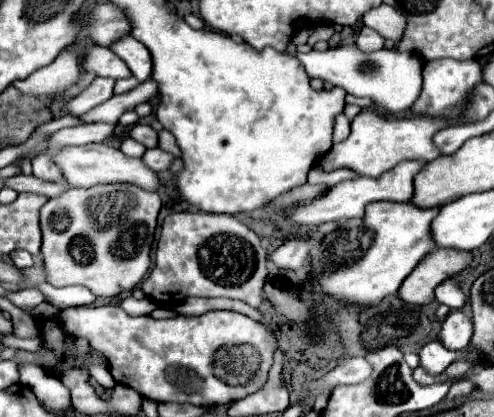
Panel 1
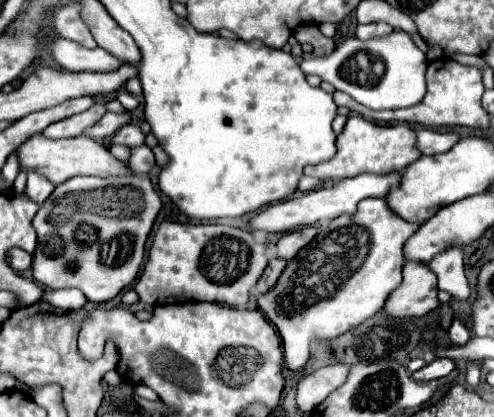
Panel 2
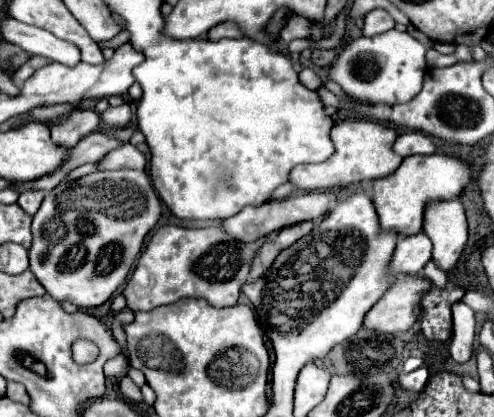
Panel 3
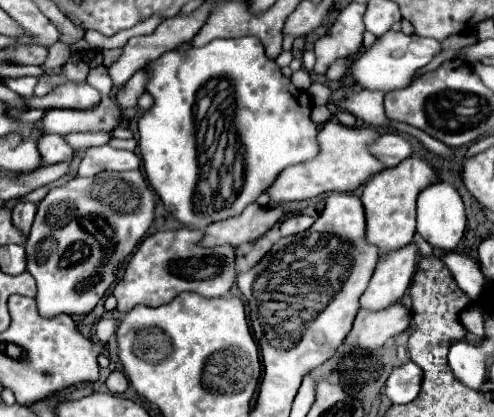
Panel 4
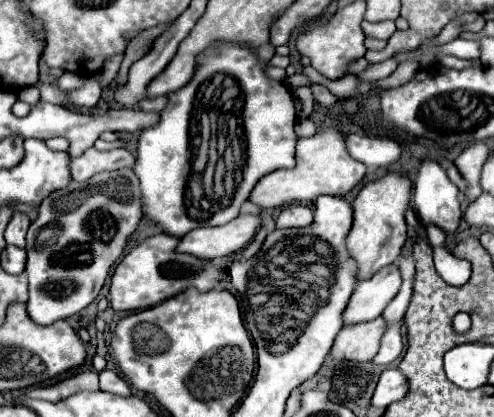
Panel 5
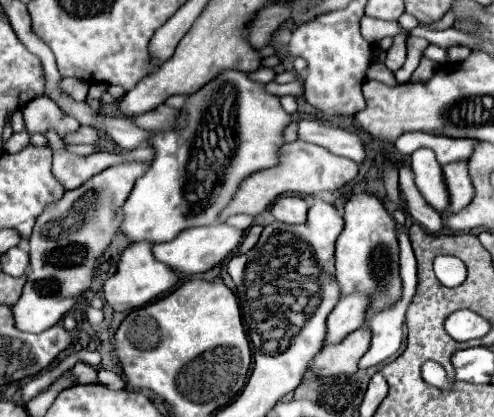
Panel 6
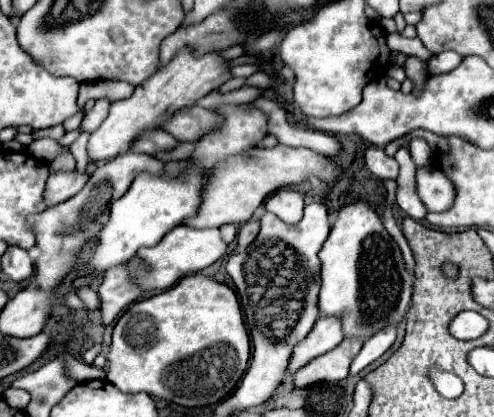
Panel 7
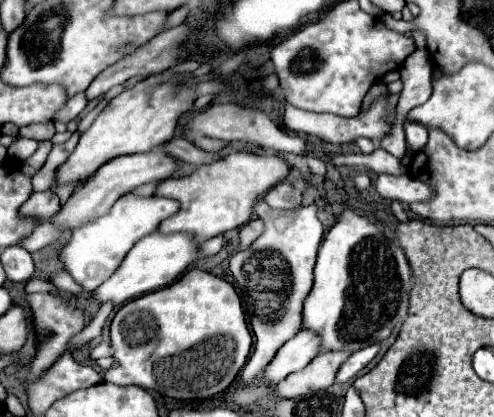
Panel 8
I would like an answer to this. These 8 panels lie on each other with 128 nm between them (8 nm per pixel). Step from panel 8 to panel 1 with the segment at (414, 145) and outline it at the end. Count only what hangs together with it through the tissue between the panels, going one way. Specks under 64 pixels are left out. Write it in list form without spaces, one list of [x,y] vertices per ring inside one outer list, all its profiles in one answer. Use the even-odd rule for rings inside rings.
[[[456,276],[446,278],[446,280],[436,288],[436,300],[438,300],[440,304],[450,306],[452,310],[458,310],[458,308],[462,308],[462,306],[466,304],[466,296],[464,296],[464,292],[462,292],[460,282],[456,280]]]

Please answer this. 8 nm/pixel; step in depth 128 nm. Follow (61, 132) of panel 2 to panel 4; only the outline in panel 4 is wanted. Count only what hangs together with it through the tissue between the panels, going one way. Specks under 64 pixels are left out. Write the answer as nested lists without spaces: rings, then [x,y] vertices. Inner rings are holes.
[[[44,134],[38,138],[38,152],[42,158],[42,166],[70,162],[74,154],[74,150],[64,142],[62,136],[52,136],[52,134]]]

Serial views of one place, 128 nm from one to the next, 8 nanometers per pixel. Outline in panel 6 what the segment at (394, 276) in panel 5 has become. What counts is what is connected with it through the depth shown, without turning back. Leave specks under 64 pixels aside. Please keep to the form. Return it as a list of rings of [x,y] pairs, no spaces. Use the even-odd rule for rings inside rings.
[[[360,294],[344,296],[338,300],[334,310],[326,320],[326,340],[324,346],[340,344],[348,332],[364,326],[364,312],[368,308],[368,298]]]

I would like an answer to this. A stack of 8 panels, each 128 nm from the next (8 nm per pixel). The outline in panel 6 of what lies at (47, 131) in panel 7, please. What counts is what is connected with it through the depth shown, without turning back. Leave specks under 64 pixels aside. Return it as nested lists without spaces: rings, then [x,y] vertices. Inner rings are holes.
[[[80,126],[78,132],[70,132],[66,136],[62,136],[64,144],[96,144],[98,140],[98,132],[90,126]]]

